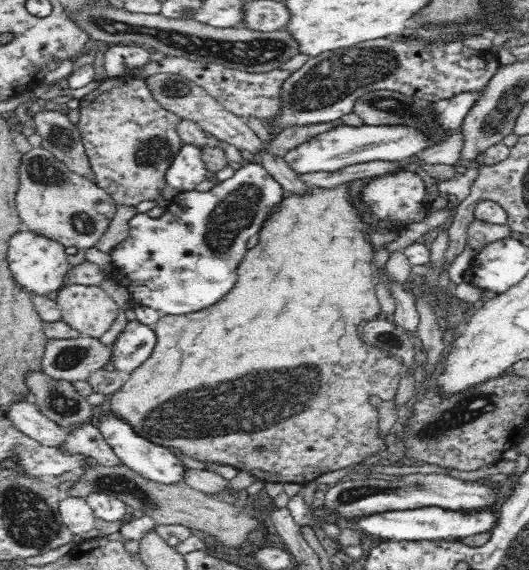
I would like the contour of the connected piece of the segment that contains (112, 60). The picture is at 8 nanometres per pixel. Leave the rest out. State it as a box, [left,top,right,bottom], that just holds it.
[104,44,151,77]

